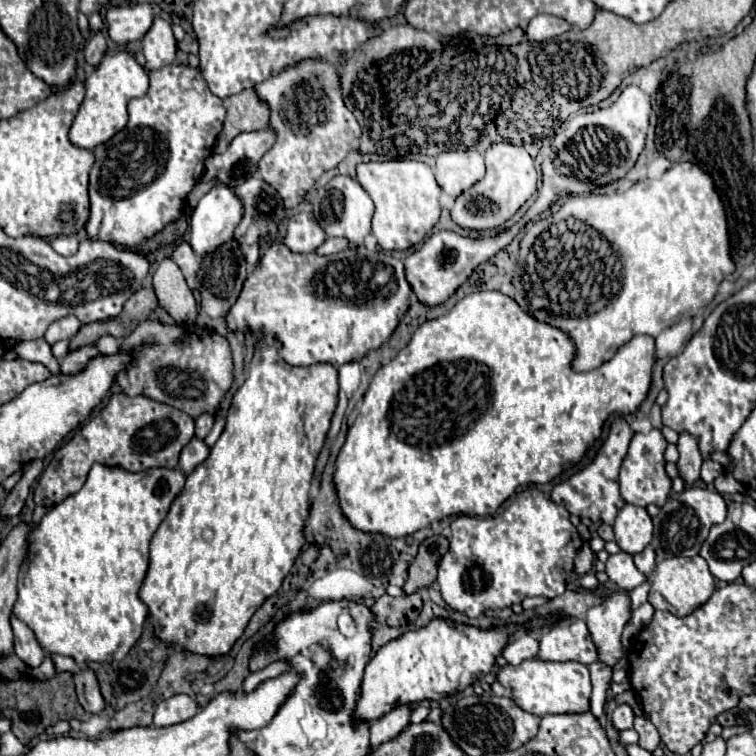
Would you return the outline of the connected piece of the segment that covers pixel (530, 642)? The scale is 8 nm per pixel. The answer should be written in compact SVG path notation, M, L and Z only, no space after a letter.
M521 632L515 642L507 644L505 650L501 652L501 656L505 658L507 664L521 664L523 660L531 660L537 656L537 650L539 650L539 642L529 634L529 632Z

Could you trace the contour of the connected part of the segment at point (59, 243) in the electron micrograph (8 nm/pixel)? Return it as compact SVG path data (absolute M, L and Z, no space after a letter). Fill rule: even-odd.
M55 236L49 240L53 250L61 256L69 256L69 254L75 254L77 248L79 248L79 240L75 236Z

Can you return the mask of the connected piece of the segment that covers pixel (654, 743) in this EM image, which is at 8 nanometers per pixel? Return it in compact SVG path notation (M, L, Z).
M637 716L635 718L635 730L639 734L639 746L645 748L647 752L653 752L659 746L659 732L657 728L651 724L649 718L645 716Z

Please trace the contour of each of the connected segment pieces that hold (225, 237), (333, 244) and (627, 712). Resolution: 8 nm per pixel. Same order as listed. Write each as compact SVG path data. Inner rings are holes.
M217 184L211 192L207 192L197 208L191 214L191 234L189 234L189 244L193 248L195 254L199 256L207 256L209 252L215 252L221 244L229 242L233 238L233 230L239 224L243 216L243 204L241 200L235 196L235 192L223 184Z
M325 240L315 252L319 256L329 256L329 254L337 254L347 246L347 240Z
M619 704L615 710L613 710L613 724L617 730L629 730L633 728L633 710L629 704Z

